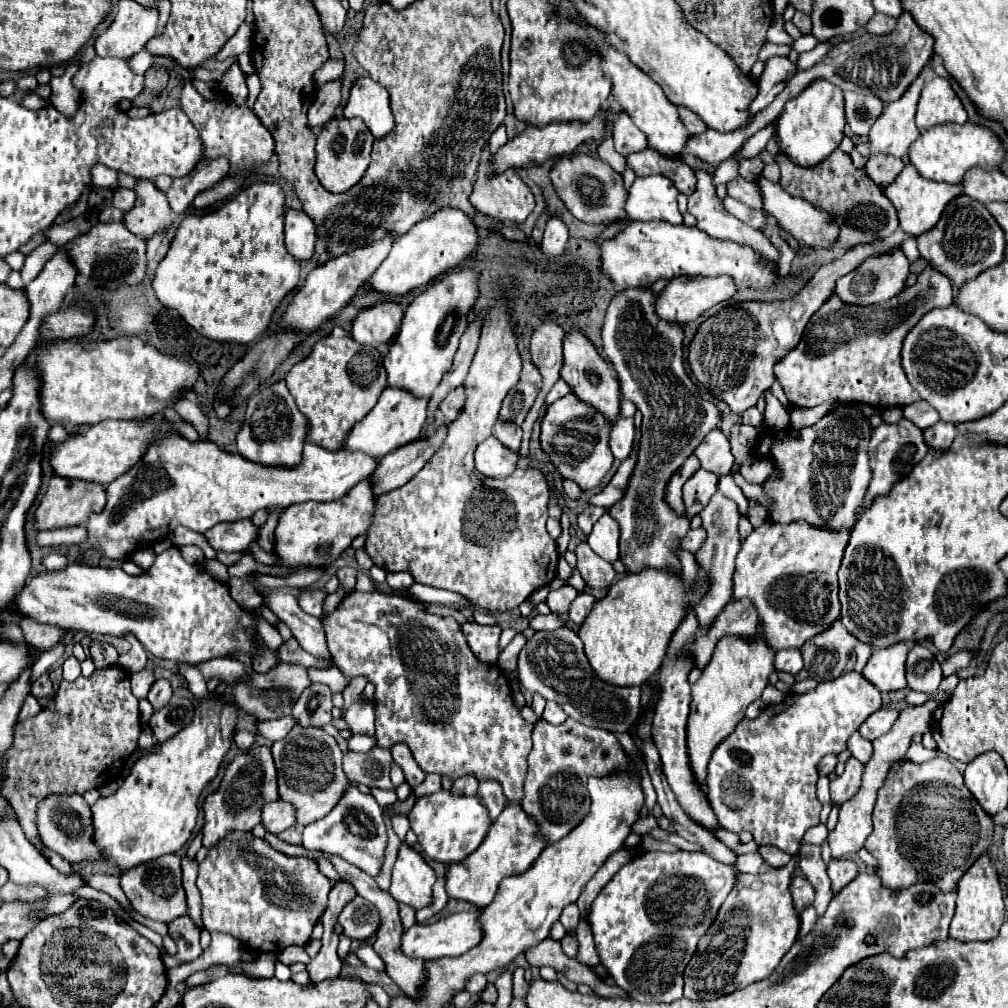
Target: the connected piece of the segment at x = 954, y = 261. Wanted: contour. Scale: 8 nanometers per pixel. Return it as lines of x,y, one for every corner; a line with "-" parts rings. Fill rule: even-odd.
960,195
950,201
940,221
932,231
922,233
918,239
920,255
930,263
930,267
946,275
956,287
964,285
968,279
974,279
988,267
994,267
1004,261
1006,239
996,219
986,211
986,207
968,195

